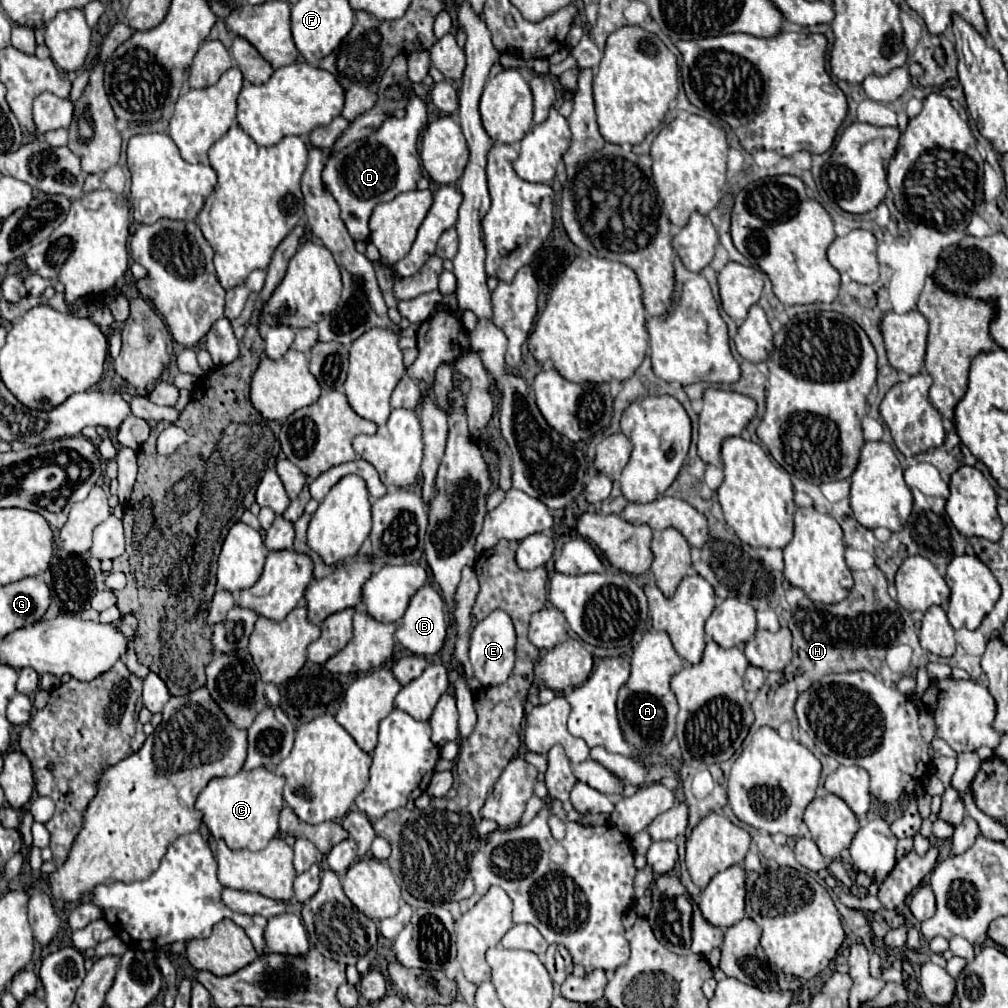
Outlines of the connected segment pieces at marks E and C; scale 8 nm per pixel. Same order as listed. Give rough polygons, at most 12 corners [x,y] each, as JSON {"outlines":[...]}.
{"outlines":[[[493,611],[471,633],[473,677],[483,687],[509,679],[515,629]],[[259,767],[211,779],[203,823],[229,849],[279,833],[285,779]]]}

